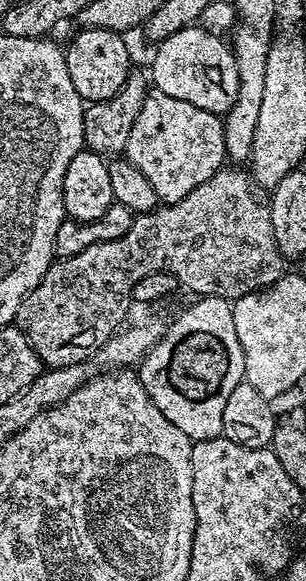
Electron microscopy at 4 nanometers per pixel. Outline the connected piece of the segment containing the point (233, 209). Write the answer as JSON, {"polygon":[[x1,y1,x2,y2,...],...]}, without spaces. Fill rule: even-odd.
{"polygon":[[223,167,208,179,208,183,200,183,192,195,171,205,159,204,148,213,137,214,132,227,128,227,128,235,112,239,112,243,96,243,80,251,80,255,55,260,44,279,40,279,24,303,20,303,17,329,26,336,43,366,52,369,72,367,89,362,89,357,91,360,97,355,104,343,123,328,122,320,132,306,134,288,144,275,167,273,177,279,183,290,191,289,198,297,223,297,231,303,259,289,267,289,287,272,288,261,282,256,280,247,276,247,270,210,263,202,262,205,258,202,257,195,245,168]]}

